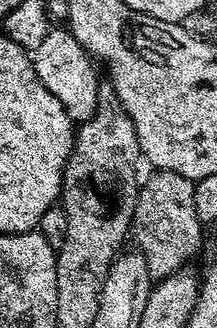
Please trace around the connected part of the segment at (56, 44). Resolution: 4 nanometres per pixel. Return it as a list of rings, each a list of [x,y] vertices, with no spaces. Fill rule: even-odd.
[[[51,28],[40,47],[34,50],[32,58],[37,76],[44,82],[48,91],[60,101],[70,119],[76,123],[83,123],[94,116],[98,109],[100,80],[96,75],[91,56],[67,28]]]

